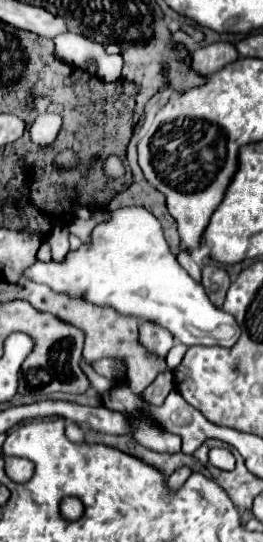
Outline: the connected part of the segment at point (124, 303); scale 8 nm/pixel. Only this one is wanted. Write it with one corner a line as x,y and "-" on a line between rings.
122,207
112,211
110,221
94,227
90,245
70,251
66,263
36,261
24,269
24,275
54,291
82,295
92,303
110,305
120,313
156,321
172,331
184,345
232,347
240,335
240,327
232,315
214,307
202,285
186,275
172,255
158,219
142,207

